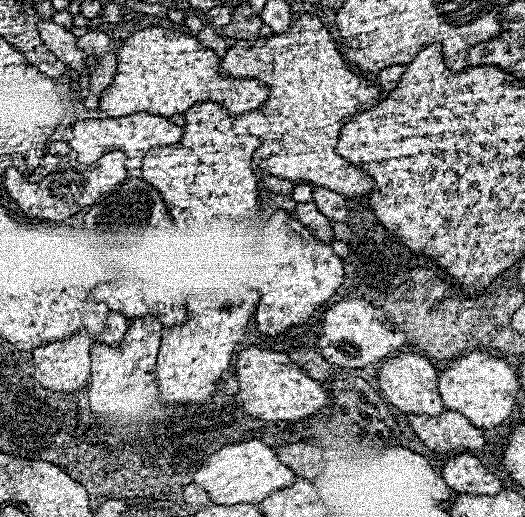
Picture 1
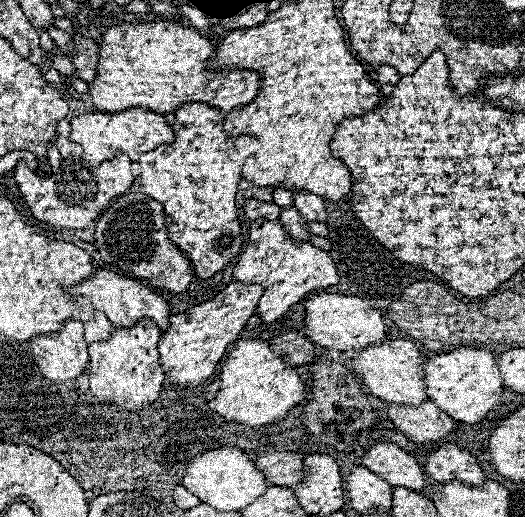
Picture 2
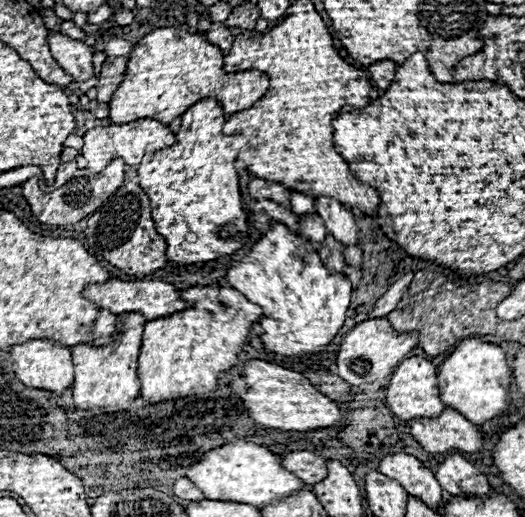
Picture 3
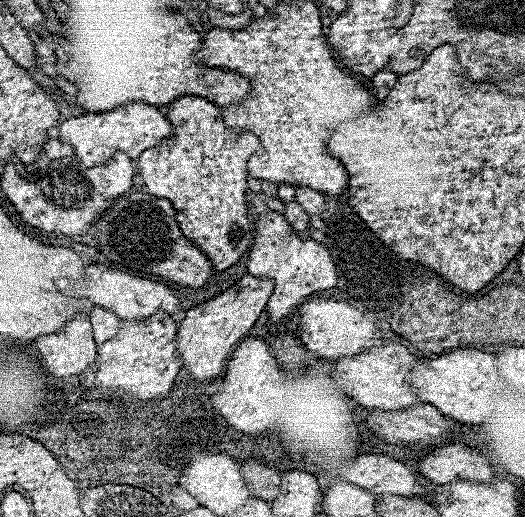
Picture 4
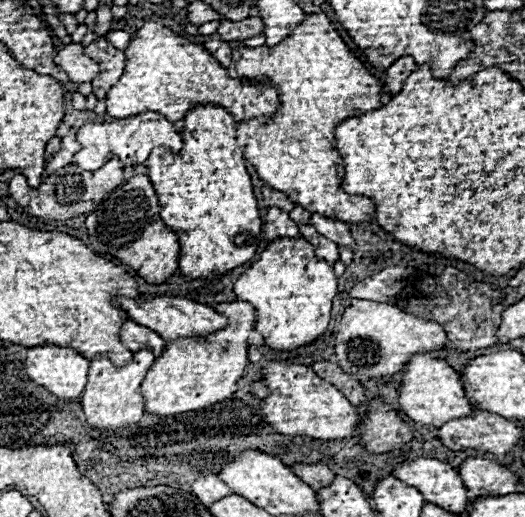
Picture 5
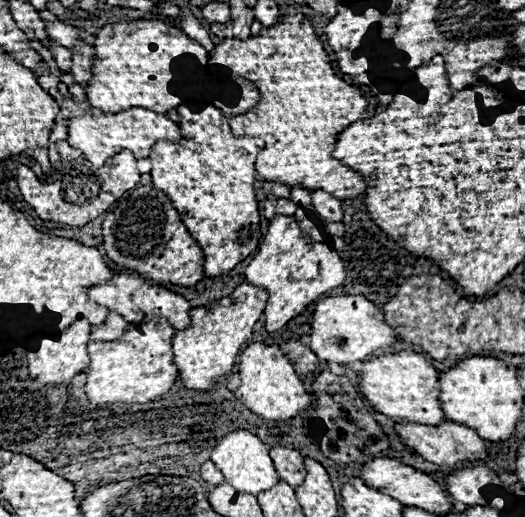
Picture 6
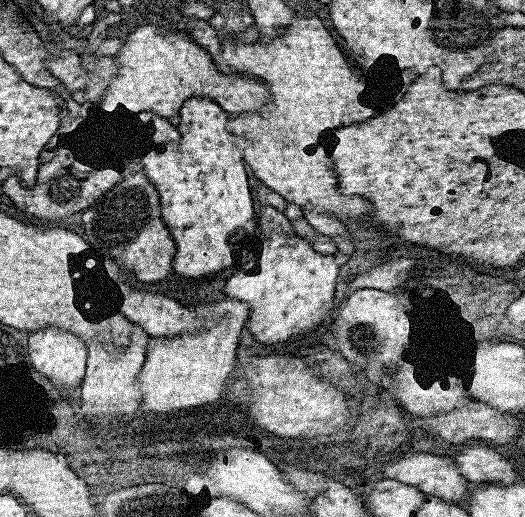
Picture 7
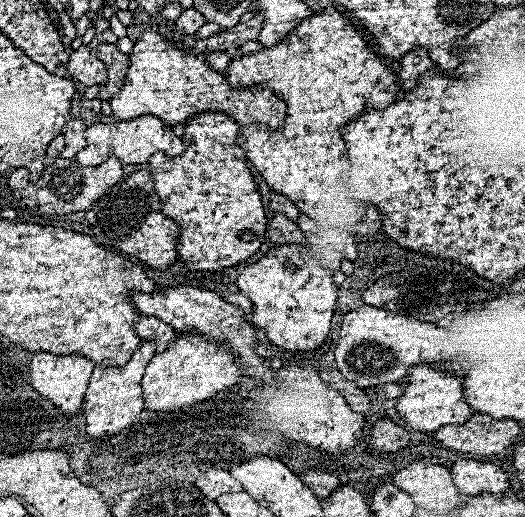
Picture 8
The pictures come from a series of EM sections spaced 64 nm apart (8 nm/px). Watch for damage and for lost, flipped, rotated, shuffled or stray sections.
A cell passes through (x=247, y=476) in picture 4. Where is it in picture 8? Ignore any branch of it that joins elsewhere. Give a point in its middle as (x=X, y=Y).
(x=321, y=484)

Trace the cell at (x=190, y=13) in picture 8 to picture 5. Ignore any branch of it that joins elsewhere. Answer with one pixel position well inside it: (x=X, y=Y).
(x=200, y=13)

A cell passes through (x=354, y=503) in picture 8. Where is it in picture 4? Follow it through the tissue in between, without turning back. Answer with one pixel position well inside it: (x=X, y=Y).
(x=295, y=506)

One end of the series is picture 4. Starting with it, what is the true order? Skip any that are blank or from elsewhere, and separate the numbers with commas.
4, 2, 6, 1, 3, 7, 5, 8

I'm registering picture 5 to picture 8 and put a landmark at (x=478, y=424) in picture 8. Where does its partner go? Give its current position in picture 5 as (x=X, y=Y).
(x=489, y=424)

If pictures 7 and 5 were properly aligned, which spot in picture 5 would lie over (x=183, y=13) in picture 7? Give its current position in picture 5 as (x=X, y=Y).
(x=191, y=16)

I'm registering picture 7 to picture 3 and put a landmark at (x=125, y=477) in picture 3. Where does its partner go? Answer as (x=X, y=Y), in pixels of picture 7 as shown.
(x=131, y=473)

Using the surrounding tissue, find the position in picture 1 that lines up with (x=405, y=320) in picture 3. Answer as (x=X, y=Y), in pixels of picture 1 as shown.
(x=405, y=314)

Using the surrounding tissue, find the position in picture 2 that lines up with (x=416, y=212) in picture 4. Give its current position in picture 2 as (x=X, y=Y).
(x=422, y=225)

